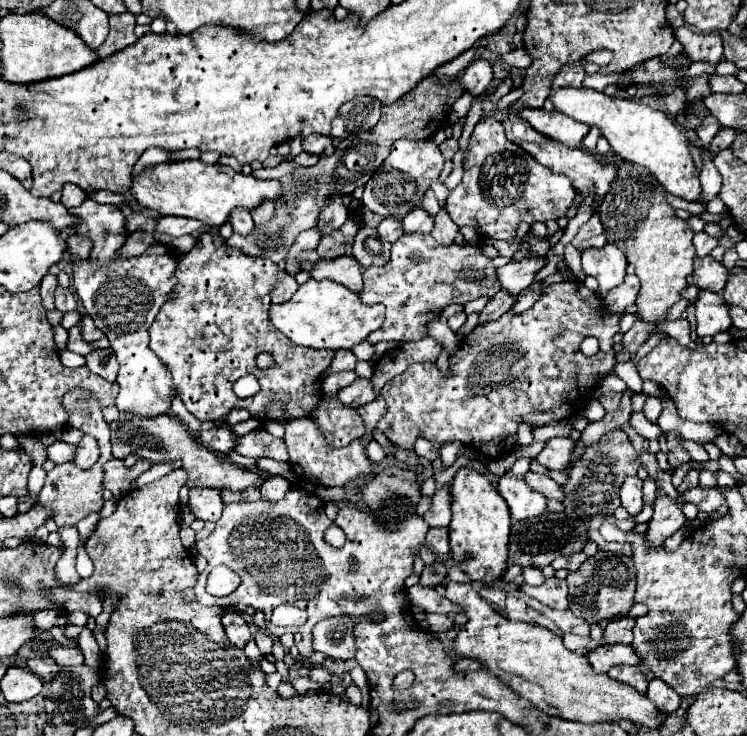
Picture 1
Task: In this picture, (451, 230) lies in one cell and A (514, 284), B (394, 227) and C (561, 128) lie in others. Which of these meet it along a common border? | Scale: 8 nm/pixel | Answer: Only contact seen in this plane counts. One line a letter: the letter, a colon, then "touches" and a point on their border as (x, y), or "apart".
A: apart
B: apart
C: apart

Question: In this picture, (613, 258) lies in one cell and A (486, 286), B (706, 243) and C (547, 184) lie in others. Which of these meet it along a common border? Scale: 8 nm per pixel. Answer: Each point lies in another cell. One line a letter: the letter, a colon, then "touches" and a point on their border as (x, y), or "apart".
A: apart
B: apart
C: apart

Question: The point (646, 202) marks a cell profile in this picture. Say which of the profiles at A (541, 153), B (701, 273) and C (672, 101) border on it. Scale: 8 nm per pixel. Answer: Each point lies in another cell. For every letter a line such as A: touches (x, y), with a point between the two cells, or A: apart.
A: touches (609, 188)
B: touches (692, 271)
C: apart

